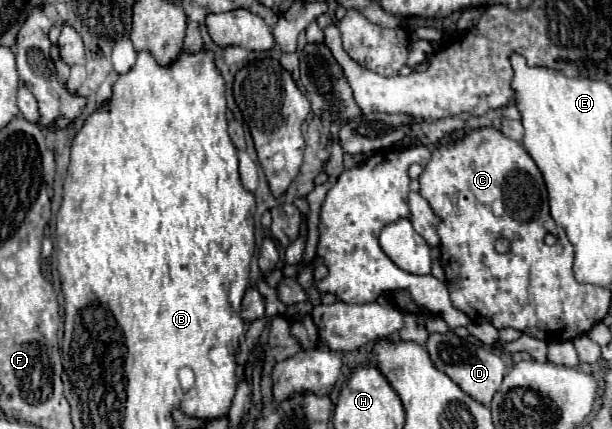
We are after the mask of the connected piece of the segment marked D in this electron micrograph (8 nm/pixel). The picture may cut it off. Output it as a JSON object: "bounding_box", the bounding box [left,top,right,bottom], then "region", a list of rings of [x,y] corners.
{"bounding_box":[426,333,506,407],"region":[[[432,333],[426,341],[426,349],[428,349],[428,355],[430,355],[436,369],[446,373],[472,399],[476,399],[478,403],[490,407],[490,401],[492,401],[494,393],[500,389],[502,379],[504,379],[504,371],[506,371],[504,361],[496,353],[484,349],[482,345],[476,347],[472,343],[466,343],[464,339],[454,337],[450,333],[446,333],[446,335]]]}

